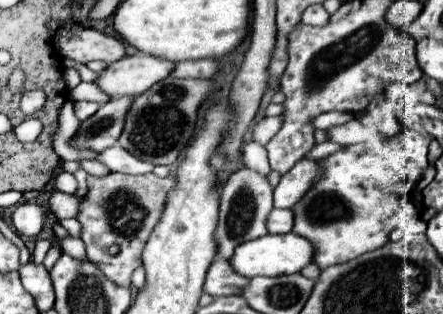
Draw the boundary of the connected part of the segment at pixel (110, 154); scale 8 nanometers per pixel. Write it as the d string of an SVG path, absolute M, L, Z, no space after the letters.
M115 145L115 147L109 147L107 151L103 151L99 157L97 157L101 163L105 163L111 171L119 171L119 173L129 173L129 175L141 175L141 173L149 173L153 171L153 163L147 163L147 161L141 161L141 159L135 159L129 151L125 151L123 147Z

